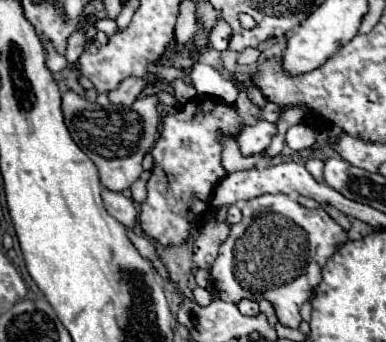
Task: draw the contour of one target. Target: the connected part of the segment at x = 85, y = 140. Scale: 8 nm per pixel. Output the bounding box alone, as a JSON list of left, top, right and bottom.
[63,92,157,192]

